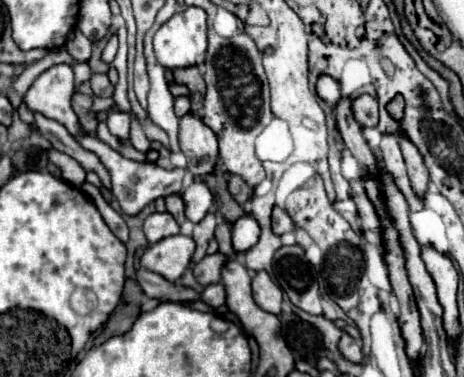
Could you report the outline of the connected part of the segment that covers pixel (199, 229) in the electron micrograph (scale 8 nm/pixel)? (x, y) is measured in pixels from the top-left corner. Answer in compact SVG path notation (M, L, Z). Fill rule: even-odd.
M210 213L204 217L204 221L200 221L200 223L194 225L192 239L196 241L196 251L194 251L194 255L192 255L192 263L190 263L190 267L194 267L194 265L206 255L208 241L214 237L214 229L216 229L216 217L210 215Z

